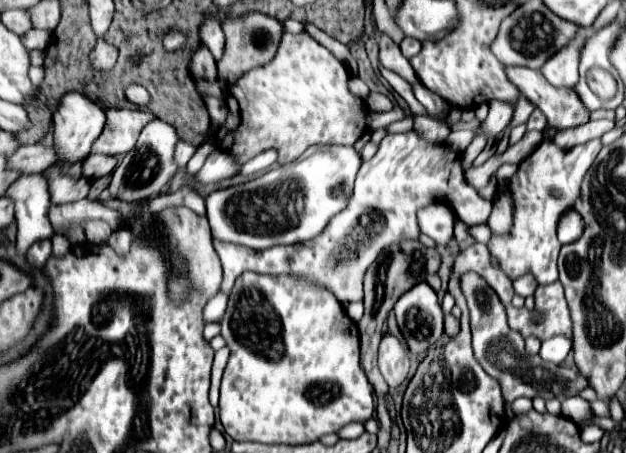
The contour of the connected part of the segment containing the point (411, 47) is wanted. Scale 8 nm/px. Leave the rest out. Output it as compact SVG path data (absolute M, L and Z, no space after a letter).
M405 37L399 47L401 47L401 53L403 53L405 57L415 57L415 55L421 51L421 41L411 39L411 37Z

